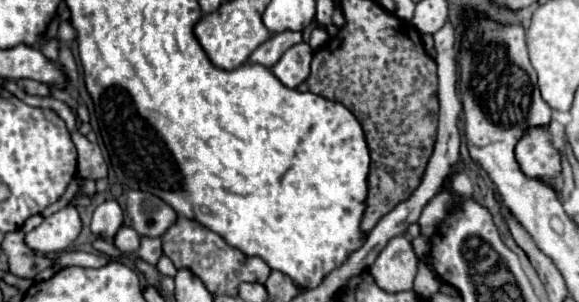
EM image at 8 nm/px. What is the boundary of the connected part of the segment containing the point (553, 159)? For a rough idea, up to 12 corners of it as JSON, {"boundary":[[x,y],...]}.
{"boundary":[[548,127],[530,129],[516,145],[526,175],[556,185],[560,155]]}

